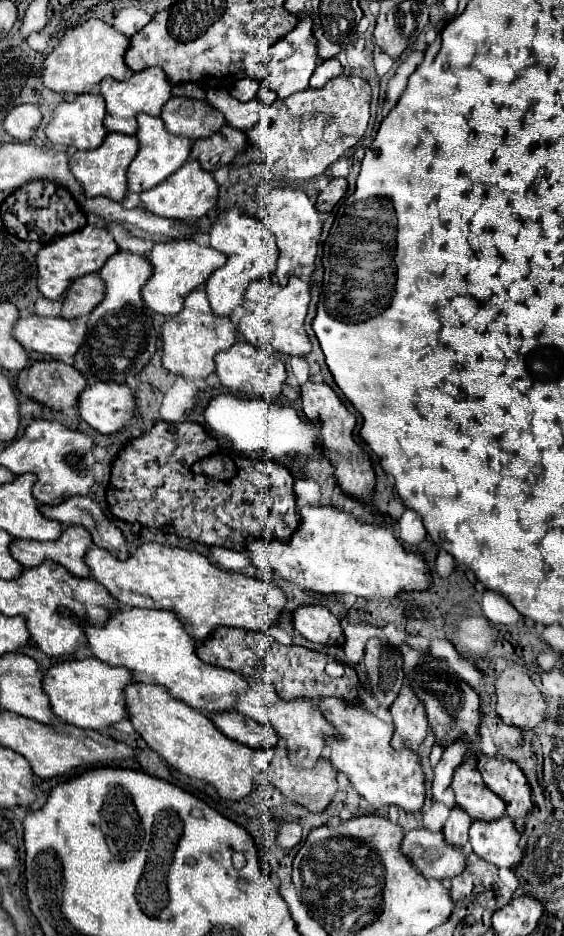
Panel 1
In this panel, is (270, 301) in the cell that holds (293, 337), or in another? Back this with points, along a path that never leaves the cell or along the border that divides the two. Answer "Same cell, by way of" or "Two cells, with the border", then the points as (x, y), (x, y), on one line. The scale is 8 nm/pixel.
Same cell, by way of (277, 323)

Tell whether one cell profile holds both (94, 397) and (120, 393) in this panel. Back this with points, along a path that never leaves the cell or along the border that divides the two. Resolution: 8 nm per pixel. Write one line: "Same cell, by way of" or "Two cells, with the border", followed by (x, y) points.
Same cell, by way of (107, 395)

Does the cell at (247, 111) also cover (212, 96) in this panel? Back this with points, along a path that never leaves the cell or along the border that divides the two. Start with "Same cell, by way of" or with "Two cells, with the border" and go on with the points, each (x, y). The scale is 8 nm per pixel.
Same cell, by way of (228, 110)

